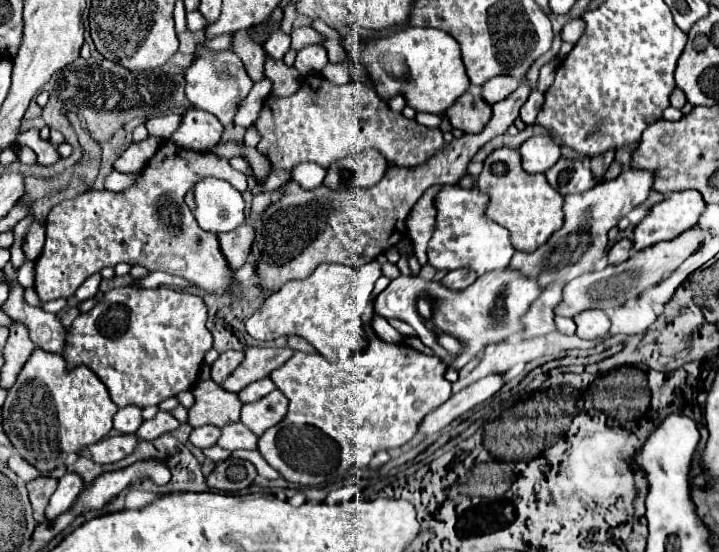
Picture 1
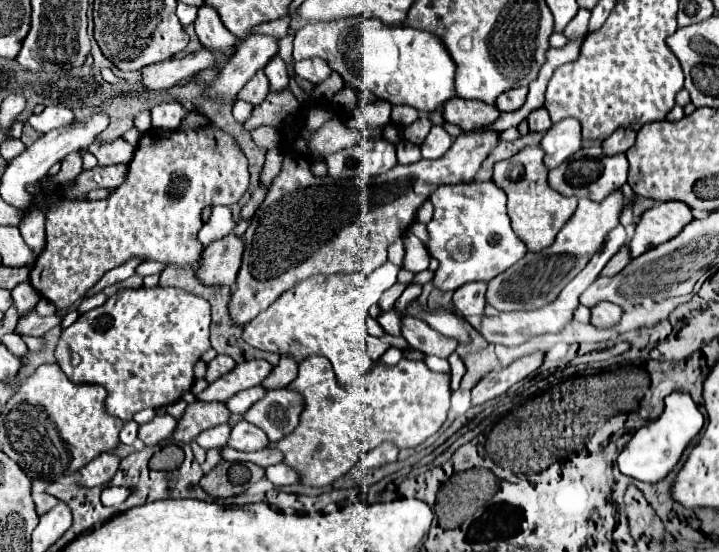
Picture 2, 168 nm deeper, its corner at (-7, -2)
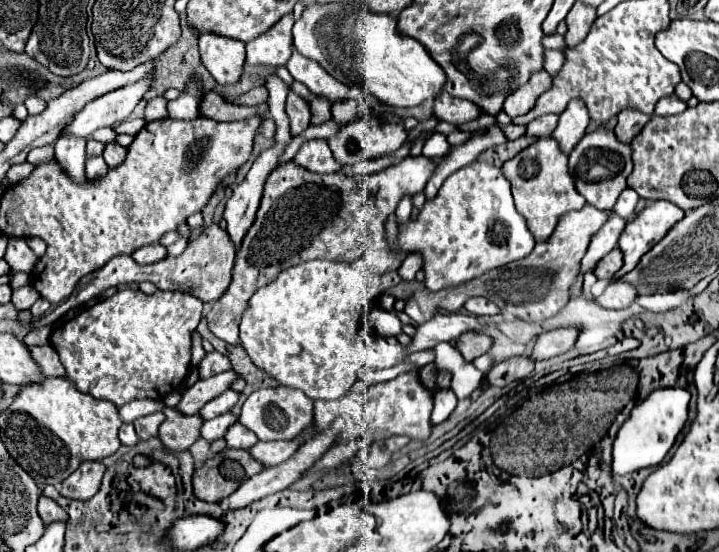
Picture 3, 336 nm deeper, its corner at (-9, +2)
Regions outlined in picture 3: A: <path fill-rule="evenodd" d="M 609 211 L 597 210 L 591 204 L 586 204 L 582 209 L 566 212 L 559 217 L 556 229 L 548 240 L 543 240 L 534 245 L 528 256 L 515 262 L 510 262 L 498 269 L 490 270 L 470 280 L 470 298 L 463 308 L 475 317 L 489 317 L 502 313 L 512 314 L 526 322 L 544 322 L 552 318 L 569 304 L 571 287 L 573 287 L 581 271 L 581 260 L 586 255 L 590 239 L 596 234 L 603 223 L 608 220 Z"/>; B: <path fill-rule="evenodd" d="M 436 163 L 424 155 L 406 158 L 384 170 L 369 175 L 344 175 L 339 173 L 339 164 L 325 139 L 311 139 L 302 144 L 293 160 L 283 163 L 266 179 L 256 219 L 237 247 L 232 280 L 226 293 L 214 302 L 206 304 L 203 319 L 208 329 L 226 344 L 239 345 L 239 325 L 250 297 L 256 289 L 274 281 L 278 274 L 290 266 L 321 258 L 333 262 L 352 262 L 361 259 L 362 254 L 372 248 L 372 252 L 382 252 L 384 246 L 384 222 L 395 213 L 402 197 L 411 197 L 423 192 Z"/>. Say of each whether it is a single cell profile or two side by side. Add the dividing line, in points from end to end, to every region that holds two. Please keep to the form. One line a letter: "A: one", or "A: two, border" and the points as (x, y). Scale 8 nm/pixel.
A: two, border (472, 297), (486, 297), (501, 310)
B: two, border (291, 160), (296, 165), (310, 171), (338, 172)

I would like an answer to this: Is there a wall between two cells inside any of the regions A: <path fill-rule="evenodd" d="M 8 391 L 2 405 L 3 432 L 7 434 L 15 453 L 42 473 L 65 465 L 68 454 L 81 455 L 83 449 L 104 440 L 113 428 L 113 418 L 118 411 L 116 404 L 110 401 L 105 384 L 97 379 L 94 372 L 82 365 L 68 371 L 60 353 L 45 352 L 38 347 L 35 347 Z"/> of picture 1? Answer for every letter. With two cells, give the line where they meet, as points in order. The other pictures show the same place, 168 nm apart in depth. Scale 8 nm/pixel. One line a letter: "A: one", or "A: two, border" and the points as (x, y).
A: one

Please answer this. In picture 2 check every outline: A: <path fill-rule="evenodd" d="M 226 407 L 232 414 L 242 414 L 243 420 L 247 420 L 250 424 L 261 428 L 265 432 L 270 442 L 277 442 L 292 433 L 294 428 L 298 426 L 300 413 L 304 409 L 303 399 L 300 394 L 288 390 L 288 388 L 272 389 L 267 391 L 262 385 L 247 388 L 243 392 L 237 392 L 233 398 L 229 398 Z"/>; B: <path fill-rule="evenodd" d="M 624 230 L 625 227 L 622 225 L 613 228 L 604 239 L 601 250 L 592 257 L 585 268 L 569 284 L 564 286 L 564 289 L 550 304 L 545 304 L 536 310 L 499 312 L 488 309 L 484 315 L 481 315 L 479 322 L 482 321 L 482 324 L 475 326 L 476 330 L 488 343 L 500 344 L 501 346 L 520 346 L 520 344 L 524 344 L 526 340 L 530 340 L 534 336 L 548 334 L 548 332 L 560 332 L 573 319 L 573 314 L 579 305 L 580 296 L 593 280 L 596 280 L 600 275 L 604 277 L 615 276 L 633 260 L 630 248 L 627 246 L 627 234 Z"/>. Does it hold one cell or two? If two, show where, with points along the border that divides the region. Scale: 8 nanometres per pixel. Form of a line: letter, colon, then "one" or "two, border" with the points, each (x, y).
A: two, border (266, 390), (264, 396), (242, 414)
B: two, border (626, 245), (607, 262), (601, 270), (601, 274)

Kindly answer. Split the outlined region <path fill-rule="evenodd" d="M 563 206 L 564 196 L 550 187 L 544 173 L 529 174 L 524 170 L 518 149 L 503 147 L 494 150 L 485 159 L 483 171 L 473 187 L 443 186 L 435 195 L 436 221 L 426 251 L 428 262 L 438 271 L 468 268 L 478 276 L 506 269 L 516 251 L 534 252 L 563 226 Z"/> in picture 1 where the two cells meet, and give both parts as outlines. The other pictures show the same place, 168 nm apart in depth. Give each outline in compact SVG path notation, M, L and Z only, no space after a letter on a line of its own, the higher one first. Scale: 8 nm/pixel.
M503 147L489 154L484 161L483 171L476 178L475 184L481 189L481 192L490 197L486 215L496 224L500 224L509 230L515 251L534 252L564 224L564 196L550 187L544 173L529 174L524 170L521 153L518 149Z
M476 184L463 188L459 185L443 186L434 197L435 225L428 247L428 262L435 270L452 272L468 268L482 276L486 272L501 271L509 267L515 254L509 230L496 224L486 215L490 197Z

